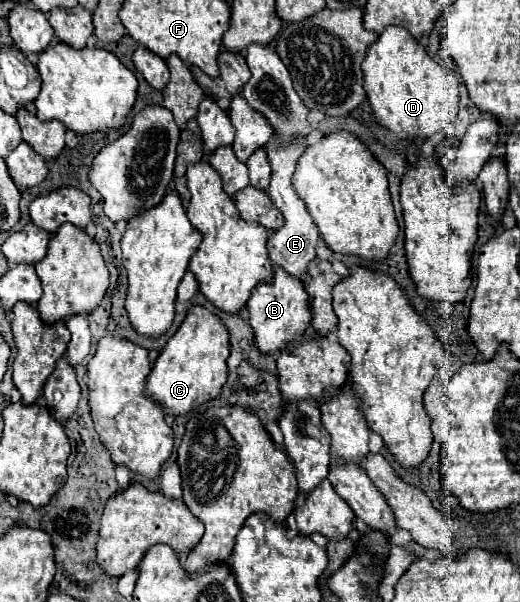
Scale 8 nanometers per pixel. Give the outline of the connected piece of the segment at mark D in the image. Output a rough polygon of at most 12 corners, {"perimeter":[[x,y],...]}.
{"perimeter":[[400,26],[366,50],[376,120],[402,140],[446,130],[458,78]]}

